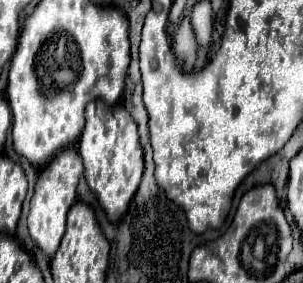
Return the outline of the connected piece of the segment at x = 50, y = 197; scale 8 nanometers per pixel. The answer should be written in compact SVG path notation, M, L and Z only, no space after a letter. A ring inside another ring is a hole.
M67 149L63 151L63 155L59 155L59 159L55 159L55 163L51 163L51 167L45 167L37 177L27 223L29 223L31 239L47 257L53 257L55 251L59 249L59 243L65 233L65 215L69 207L75 203L75 197L77 197L75 191L77 191L81 173L83 173L83 163L79 159L79 153L75 149Z

